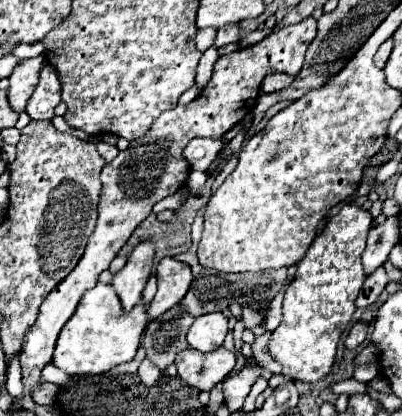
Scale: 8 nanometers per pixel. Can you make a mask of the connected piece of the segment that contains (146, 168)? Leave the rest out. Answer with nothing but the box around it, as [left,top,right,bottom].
[20,18,316,394]

